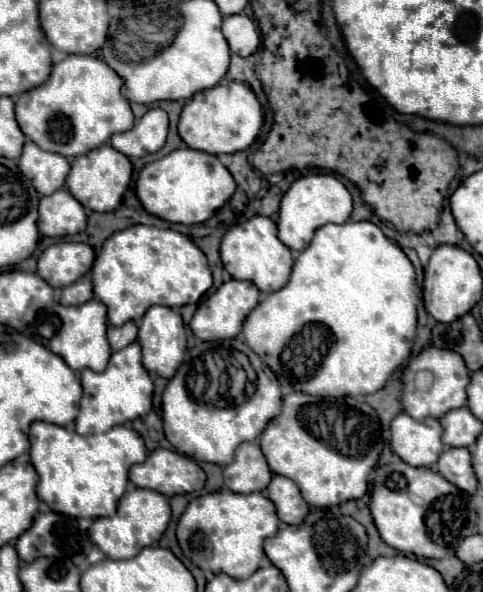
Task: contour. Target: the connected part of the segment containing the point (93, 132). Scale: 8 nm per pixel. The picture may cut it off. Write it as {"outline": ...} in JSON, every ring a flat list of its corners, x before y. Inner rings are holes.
{"outline":[[70,54,52,68,48,84,24,92,16,102,16,120,28,140,48,152,76,158,102,146,112,134,134,126,130,102,120,94,122,78,98,56]]}

